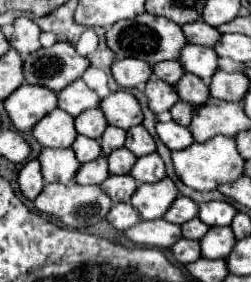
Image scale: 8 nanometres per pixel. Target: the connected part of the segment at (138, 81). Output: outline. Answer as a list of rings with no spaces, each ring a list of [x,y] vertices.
[[[123,58],[113,64],[113,78],[121,88],[143,88],[153,76],[151,64],[137,58]]]

